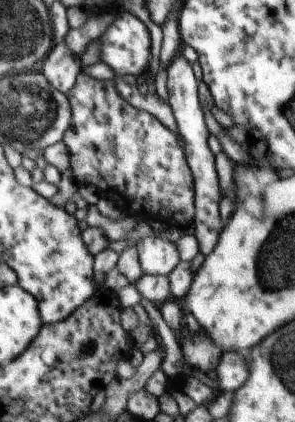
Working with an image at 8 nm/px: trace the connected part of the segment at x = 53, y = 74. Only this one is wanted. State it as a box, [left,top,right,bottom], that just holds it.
[40,42,82,94]

